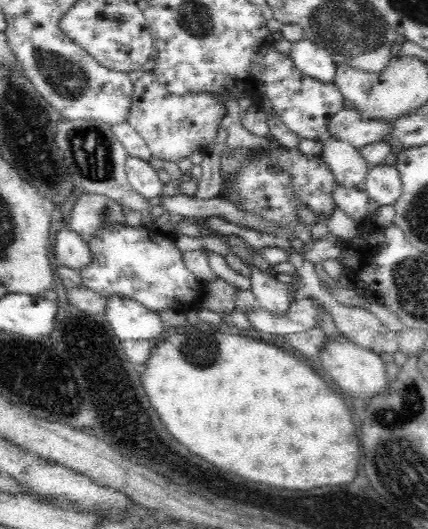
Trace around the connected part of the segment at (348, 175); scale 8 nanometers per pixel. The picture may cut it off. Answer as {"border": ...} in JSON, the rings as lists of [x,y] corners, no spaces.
{"border":[[[326,139],[322,141],[322,153],[318,155],[328,165],[330,173],[336,179],[336,185],[356,189],[358,185],[364,187],[364,179],[368,175],[370,165],[360,155],[360,149],[352,147],[348,141],[340,139]]]}

